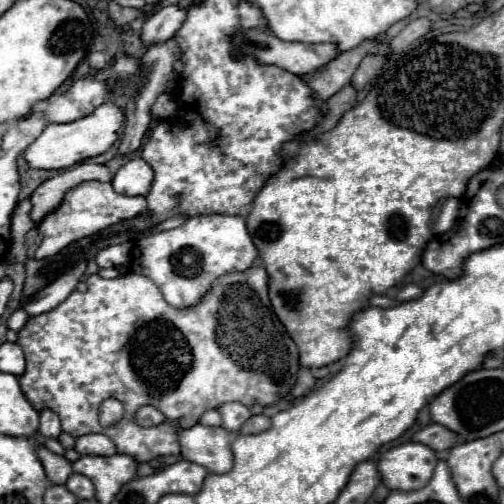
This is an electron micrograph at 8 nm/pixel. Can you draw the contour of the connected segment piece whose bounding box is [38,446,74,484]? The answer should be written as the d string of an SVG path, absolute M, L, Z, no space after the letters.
M44 446L38 448L38 458L42 460L46 476L48 476L48 480L52 484L66 484L66 480L74 474L72 464L64 456L58 456L58 454L50 452L50 450L46 450Z

